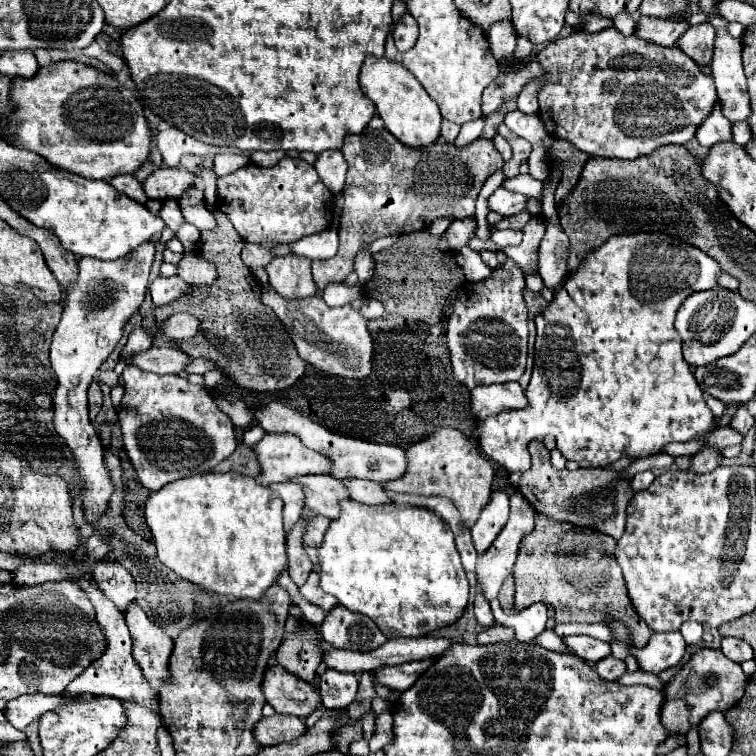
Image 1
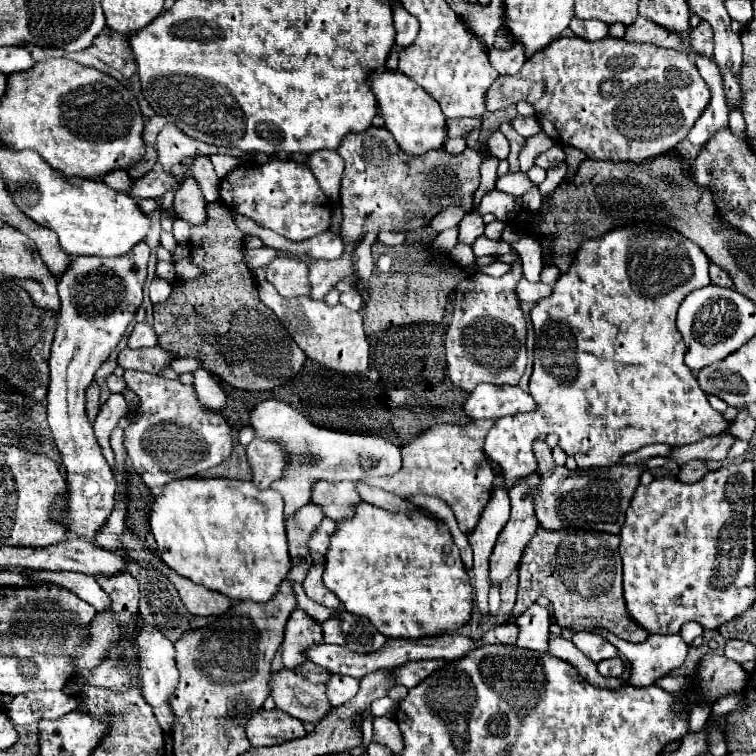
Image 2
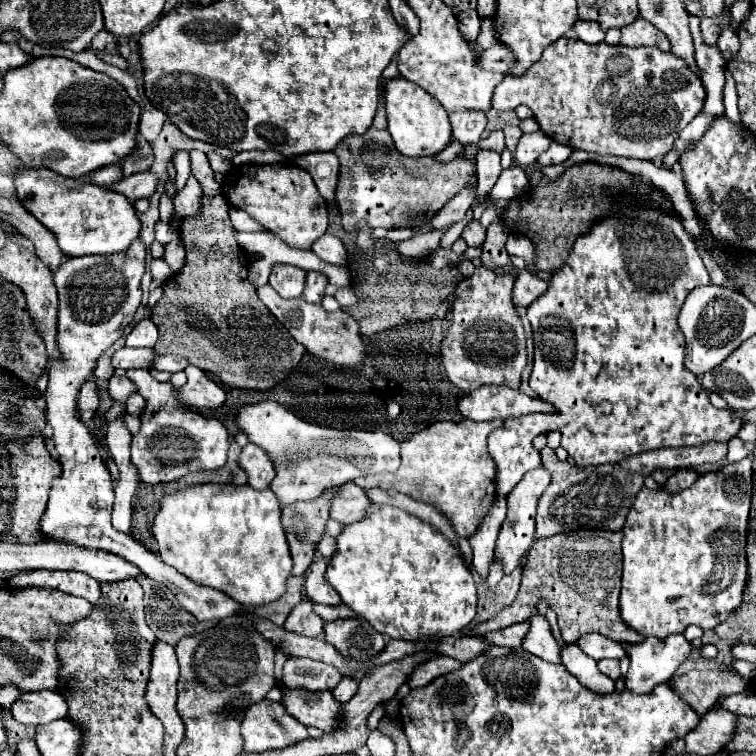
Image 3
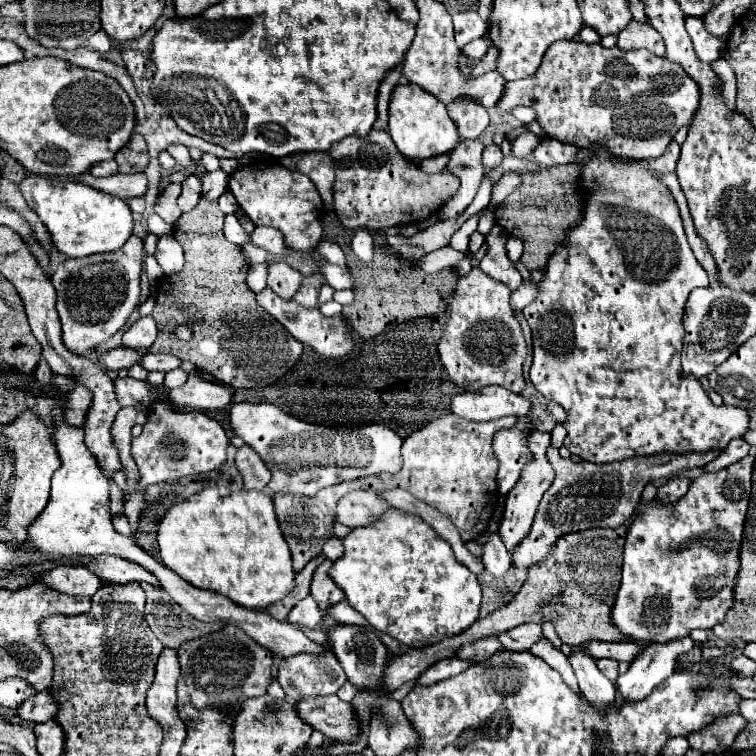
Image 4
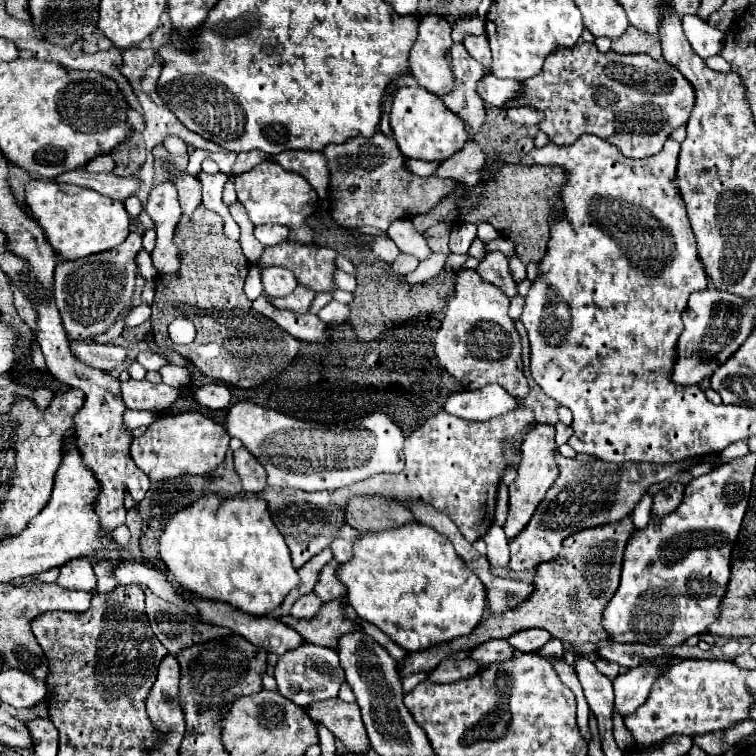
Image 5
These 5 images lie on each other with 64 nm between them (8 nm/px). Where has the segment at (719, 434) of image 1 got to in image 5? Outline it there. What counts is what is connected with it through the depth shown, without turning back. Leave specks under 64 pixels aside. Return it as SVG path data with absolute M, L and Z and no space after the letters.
M556 454L556 464L560 466L560 476L552 484L552 488L546 492L546 498L540 502L540 506L532 514L532 520L528 522L524 532L520 532L520 536L516 536L516 538L512 538L512 542L508 542L508 546L510 546L508 566L512 570L530 570L542 562L556 558L560 552L560 544L570 534L576 534L584 528L592 528L598 524L622 520L624 516L632 514L632 510L636 508L636 504L640 502L640 498L652 484L672 480L690 462L698 462L698 460L694 458L694 460L662 464L662 466L648 464L648 462L612 464L612 462L602 462L602 460L582 464L576 458L572 460L572 458L564 458L562 454Z

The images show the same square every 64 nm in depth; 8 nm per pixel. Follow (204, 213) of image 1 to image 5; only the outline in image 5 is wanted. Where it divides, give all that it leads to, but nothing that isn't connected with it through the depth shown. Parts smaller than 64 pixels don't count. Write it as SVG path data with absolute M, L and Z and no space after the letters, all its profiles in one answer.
M174 174L170 182L178 190L178 202L182 208L182 214L192 214L200 206L200 182L194 176L188 174Z

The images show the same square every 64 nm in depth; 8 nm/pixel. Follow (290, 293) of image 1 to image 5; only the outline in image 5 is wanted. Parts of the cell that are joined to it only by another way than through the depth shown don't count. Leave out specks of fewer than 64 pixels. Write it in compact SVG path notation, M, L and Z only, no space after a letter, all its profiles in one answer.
M276 266L262 270L262 284L264 284L264 292L274 298L288 296L298 286L296 276L290 270Z

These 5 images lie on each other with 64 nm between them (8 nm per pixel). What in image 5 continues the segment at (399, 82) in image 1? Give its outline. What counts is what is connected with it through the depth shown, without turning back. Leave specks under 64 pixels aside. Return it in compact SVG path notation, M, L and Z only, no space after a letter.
M410 86L398 88L394 94L392 110L390 110L390 126L394 130L394 140L404 158L428 160L428 162L444 162L452 154L460 152L464 144L470 140L470 128L464 120L448 110L436 94L430 94L426 88Z

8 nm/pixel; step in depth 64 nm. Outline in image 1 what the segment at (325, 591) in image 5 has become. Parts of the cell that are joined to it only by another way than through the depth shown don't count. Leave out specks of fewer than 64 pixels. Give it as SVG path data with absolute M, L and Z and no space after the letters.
M312 572L312 576L308 576L306 584L300 588L300 594L302 594L308 602L320 606L324 612L330 612L334 606L338 606L338 600L336 600L334 596L328 596L328 594L320 588L320 576L318 576L318 572Z

